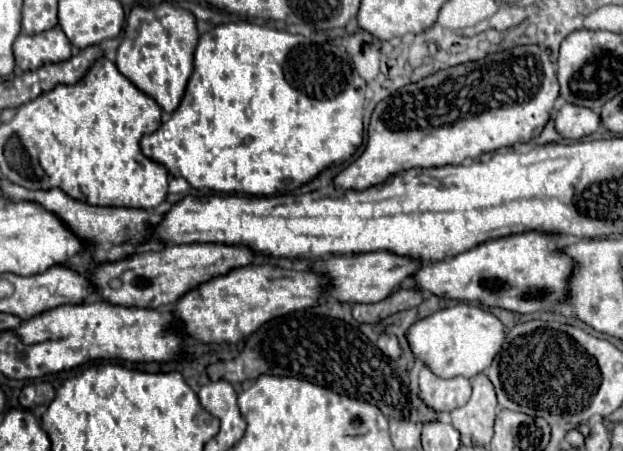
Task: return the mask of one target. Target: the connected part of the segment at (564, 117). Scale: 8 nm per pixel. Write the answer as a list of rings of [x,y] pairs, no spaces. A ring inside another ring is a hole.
[[[556,100],[555,111],[554,127],[564,139],[578,141],[600,127],[600,115],[588,107],[576,107],[564,100]]]

